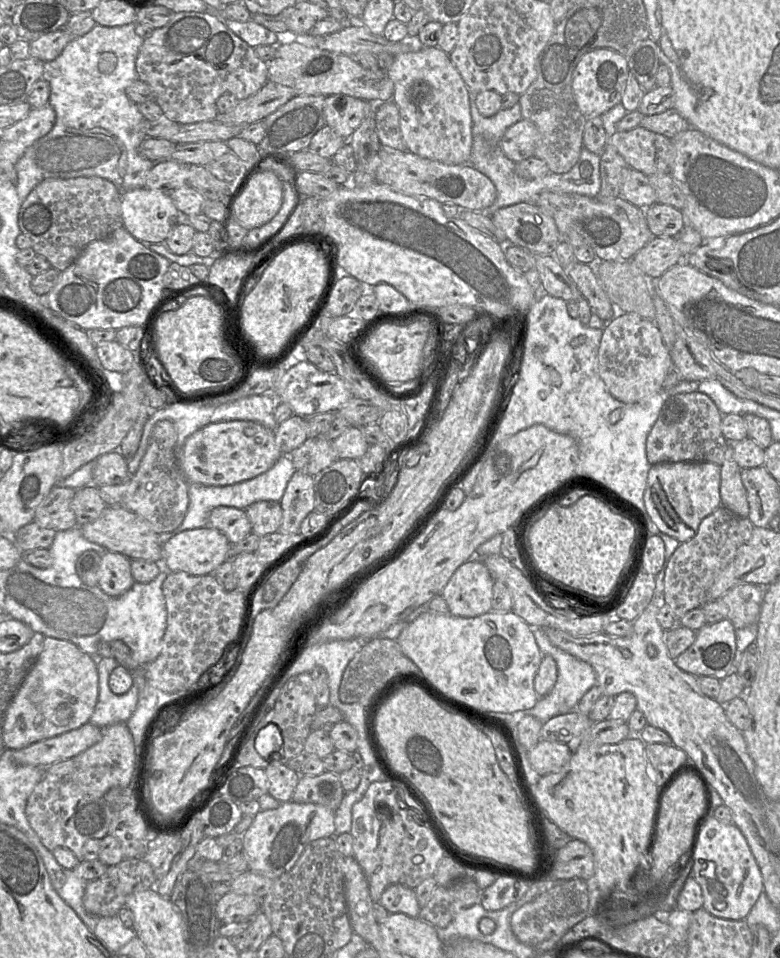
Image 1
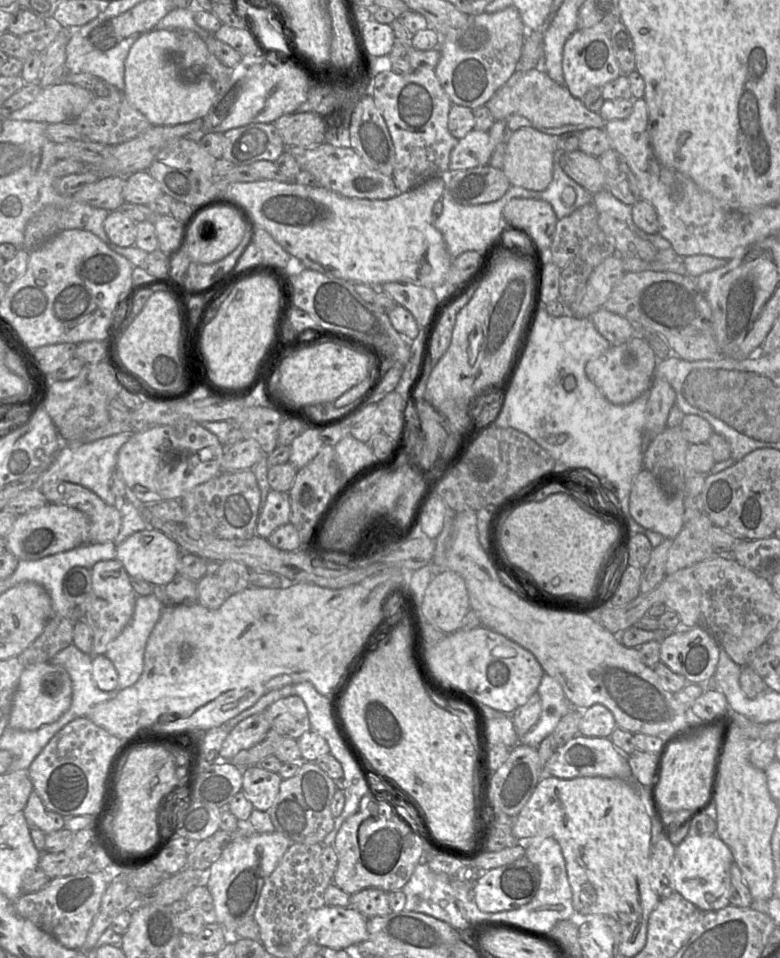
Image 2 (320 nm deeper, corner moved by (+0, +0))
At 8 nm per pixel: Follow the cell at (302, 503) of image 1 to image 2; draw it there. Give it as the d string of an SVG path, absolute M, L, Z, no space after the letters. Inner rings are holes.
M270 490L256 524L256 535L267 539L277 528L290 523L291 506L287 492Z

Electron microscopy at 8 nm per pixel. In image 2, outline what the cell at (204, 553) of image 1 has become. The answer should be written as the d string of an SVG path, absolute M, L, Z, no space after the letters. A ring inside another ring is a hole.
M156 529L135 532L116 546L116 559L122 563L128 575L143 579L154 586L165 586L178 574L177 563L181 553L180 547L174 540Z

